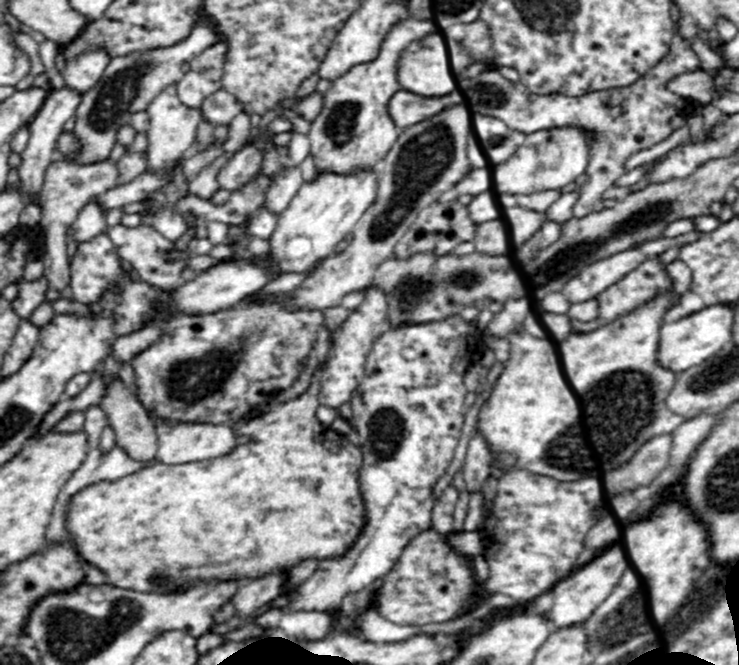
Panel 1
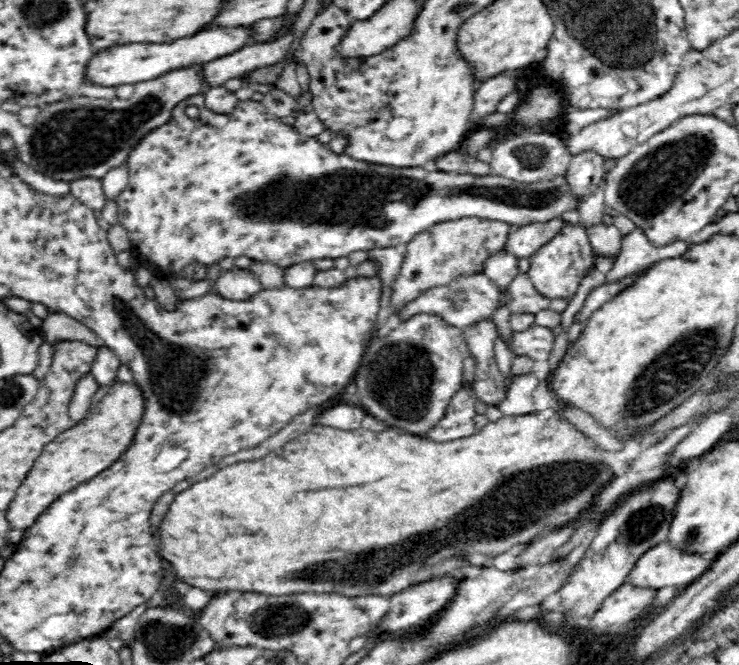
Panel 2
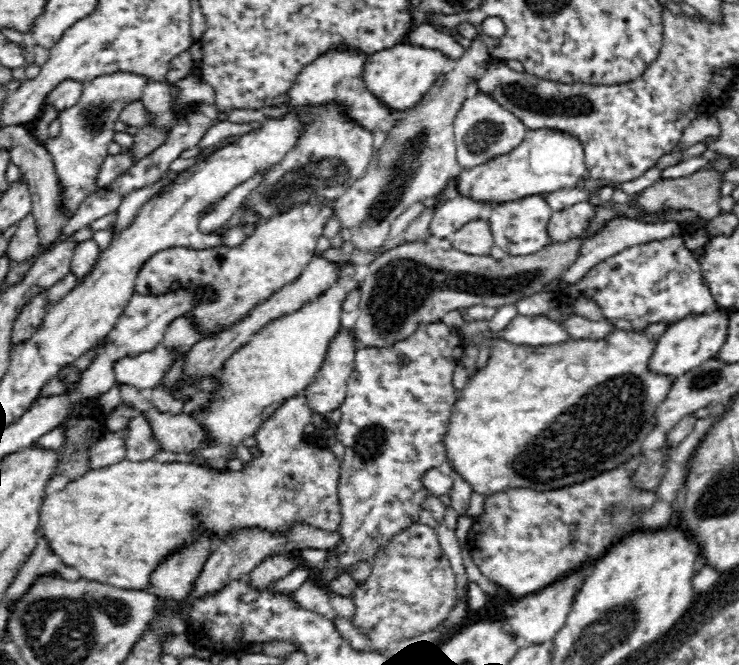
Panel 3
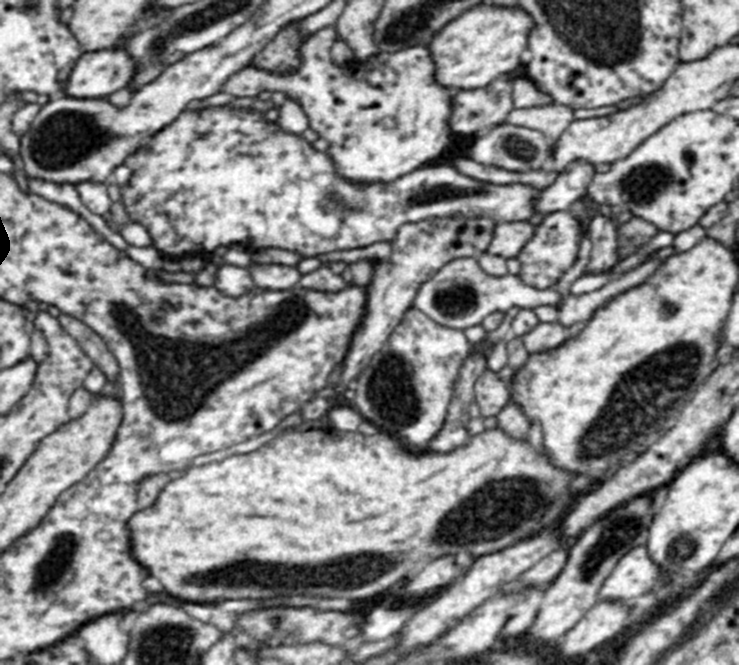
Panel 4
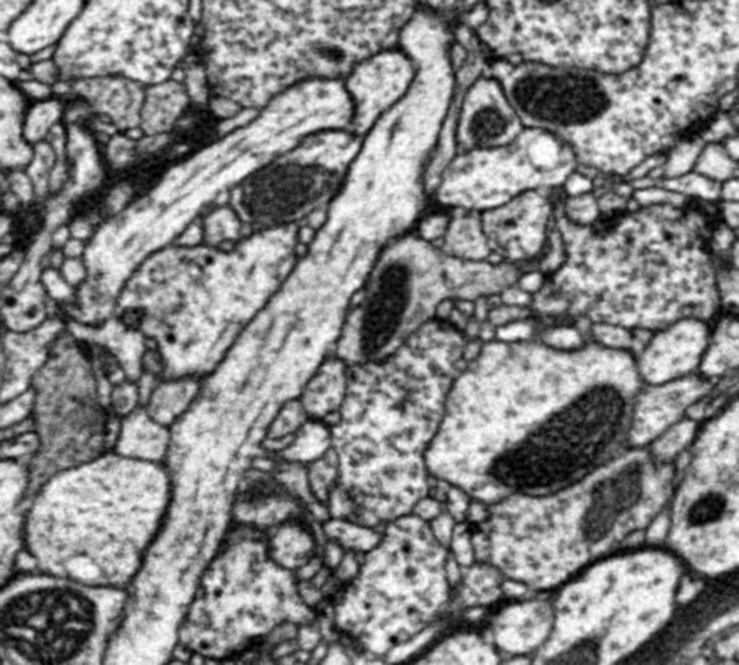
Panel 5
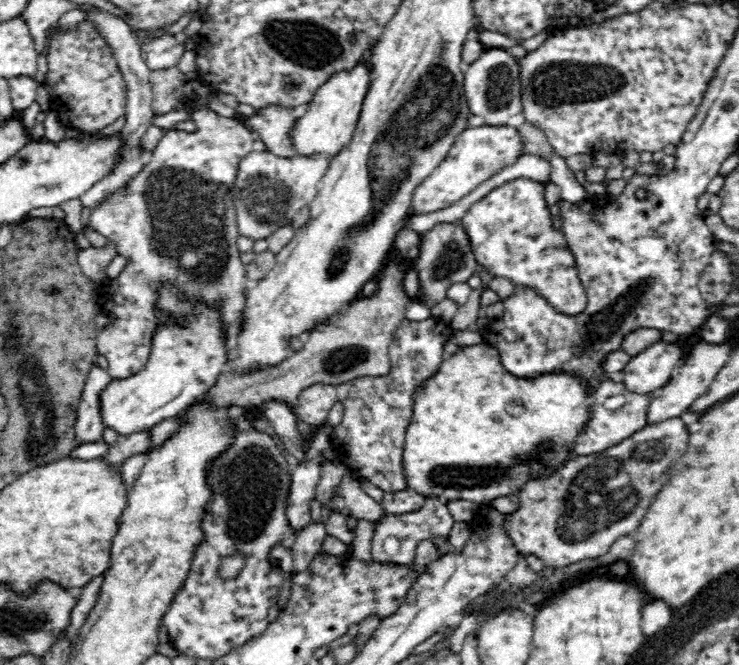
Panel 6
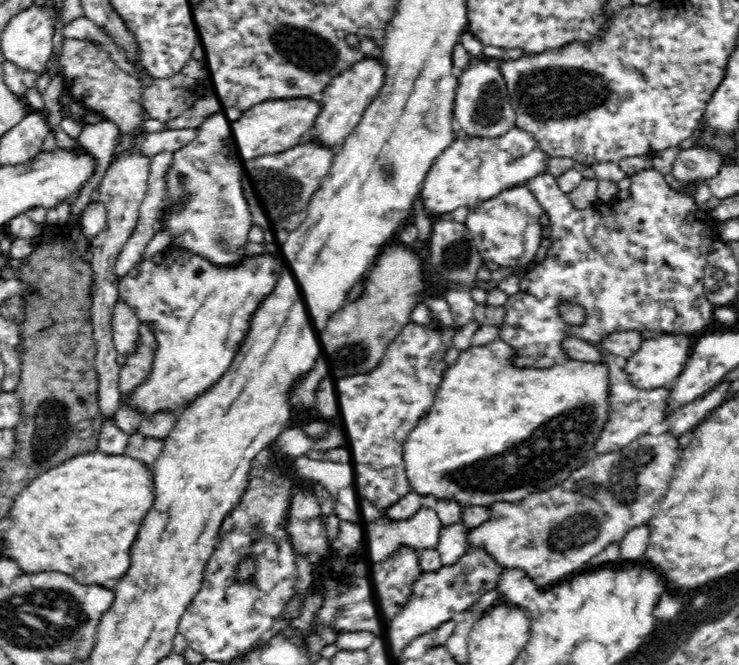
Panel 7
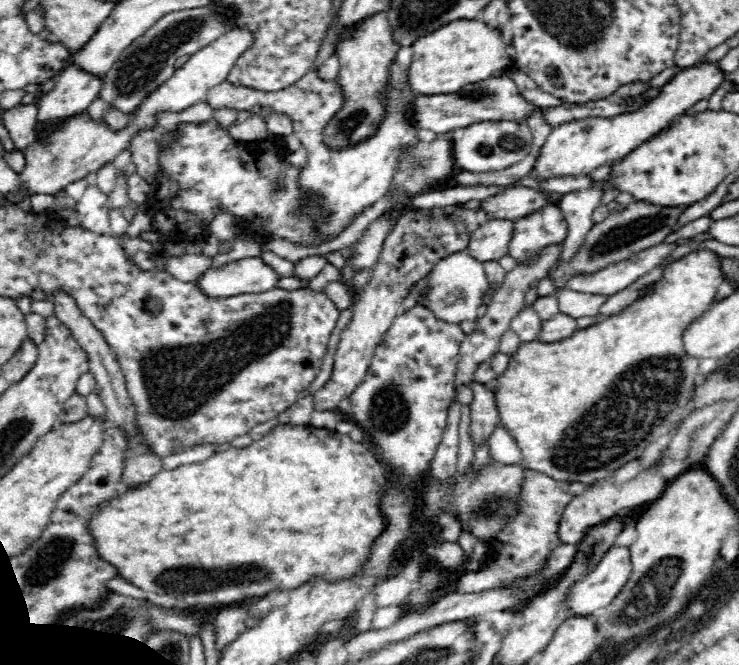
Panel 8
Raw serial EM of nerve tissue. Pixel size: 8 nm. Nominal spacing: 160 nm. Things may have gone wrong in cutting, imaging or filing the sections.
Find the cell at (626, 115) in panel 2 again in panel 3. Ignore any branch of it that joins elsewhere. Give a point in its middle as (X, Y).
(548, 160)

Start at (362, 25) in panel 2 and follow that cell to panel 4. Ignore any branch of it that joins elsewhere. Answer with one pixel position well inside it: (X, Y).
(414, 13)

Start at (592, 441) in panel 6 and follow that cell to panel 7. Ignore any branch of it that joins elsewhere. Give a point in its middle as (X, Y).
(633, 411)

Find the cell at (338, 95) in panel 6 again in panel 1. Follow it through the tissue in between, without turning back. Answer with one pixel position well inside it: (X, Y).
(435, 66)

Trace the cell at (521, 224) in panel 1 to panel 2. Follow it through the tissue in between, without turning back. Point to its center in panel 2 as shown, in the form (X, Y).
(556, 269)

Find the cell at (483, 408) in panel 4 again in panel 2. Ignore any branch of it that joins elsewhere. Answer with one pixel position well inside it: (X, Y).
(490, 385)

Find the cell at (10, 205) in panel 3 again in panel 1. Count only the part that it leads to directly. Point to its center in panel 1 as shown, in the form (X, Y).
(62, 104)

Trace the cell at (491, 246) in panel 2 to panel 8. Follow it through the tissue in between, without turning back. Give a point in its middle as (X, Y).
(421, 238)

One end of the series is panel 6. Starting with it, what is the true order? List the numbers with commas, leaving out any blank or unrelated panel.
6, 7, 5, 3, 1, 8, 4, 2

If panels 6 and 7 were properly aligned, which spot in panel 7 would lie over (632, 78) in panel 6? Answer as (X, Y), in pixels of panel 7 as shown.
(627, 79)

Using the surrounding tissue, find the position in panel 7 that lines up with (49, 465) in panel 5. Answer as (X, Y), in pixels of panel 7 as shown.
(53, 464)

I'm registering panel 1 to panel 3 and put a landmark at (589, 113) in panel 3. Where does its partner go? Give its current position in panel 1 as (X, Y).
(582, 115)

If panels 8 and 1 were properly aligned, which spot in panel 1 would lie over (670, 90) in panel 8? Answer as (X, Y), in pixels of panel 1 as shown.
(667, 91)

